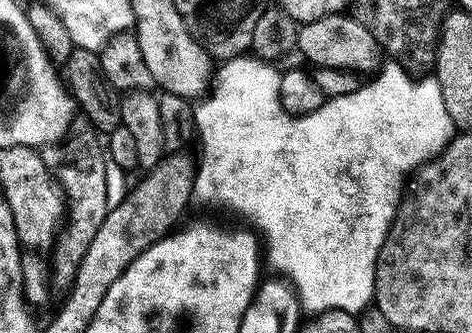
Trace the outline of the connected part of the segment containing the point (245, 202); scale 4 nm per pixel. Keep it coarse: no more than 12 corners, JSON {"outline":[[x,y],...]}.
{"outline":[[388,59],[293,118],[226,61],[194,109],[196,201],[244,216],[308,313],[359,314],[439,81]]}

